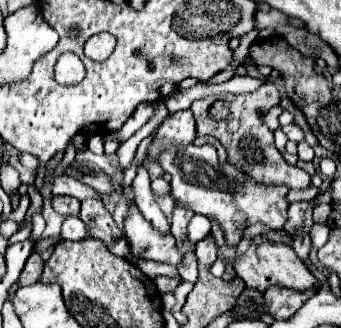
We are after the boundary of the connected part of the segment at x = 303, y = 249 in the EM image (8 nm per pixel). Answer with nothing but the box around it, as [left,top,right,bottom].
[291,235,312,267]

